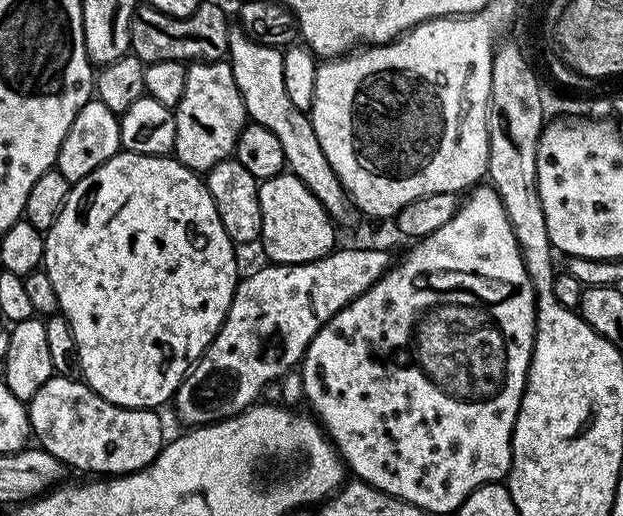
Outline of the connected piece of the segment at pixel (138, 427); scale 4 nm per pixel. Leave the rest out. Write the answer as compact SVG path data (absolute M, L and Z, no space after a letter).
M76 377L48 379L26 406L31 434L40 438L41 448L54 449L56 458L66 461L69 468L96 471L92 473L100 477L141 471L156 460L166 442L155 410L114 405Z

